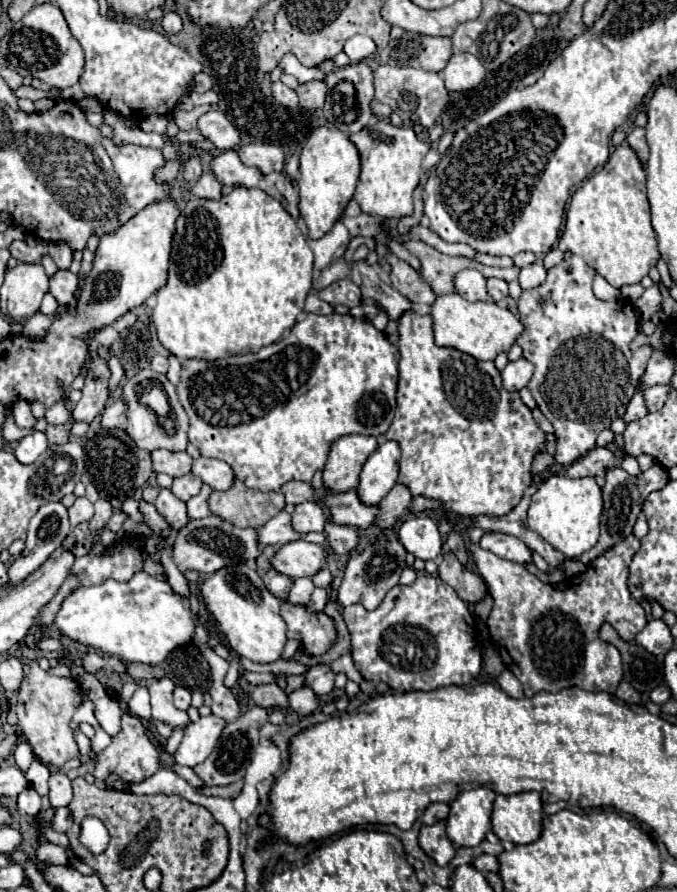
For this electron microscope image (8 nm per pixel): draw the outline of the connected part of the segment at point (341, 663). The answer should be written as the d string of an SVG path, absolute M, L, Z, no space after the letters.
M346 654L338 658L336 661L331 663L331 668L334 670L335 674L344 673L350 680L354 680L356 684L362 682L362 676L360 672L356 670L351 654Z

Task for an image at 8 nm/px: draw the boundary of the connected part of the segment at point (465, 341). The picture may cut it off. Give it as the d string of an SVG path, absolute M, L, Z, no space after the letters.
M456 292L436 296L430 316L438 346L466 352L476 360L494 360L500 352L508 352L524 330L518 316L508 308L500 308L496 302L468 302Z

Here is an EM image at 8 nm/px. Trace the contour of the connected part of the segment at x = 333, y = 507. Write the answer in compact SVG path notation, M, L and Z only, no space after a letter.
M354 490L344 494L330 492L328 496L324 496L324 502L330 510L332 522L344 526L368 528L374 522L374 516L378 514L378 506L364 506Z

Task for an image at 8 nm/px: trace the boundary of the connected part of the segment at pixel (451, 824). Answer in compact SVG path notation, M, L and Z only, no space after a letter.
M480 786L466 792L450 804L450 816L446 820L448 838L458 846L476 846L492 830L490 814L494 806L496 792L492 788Z

